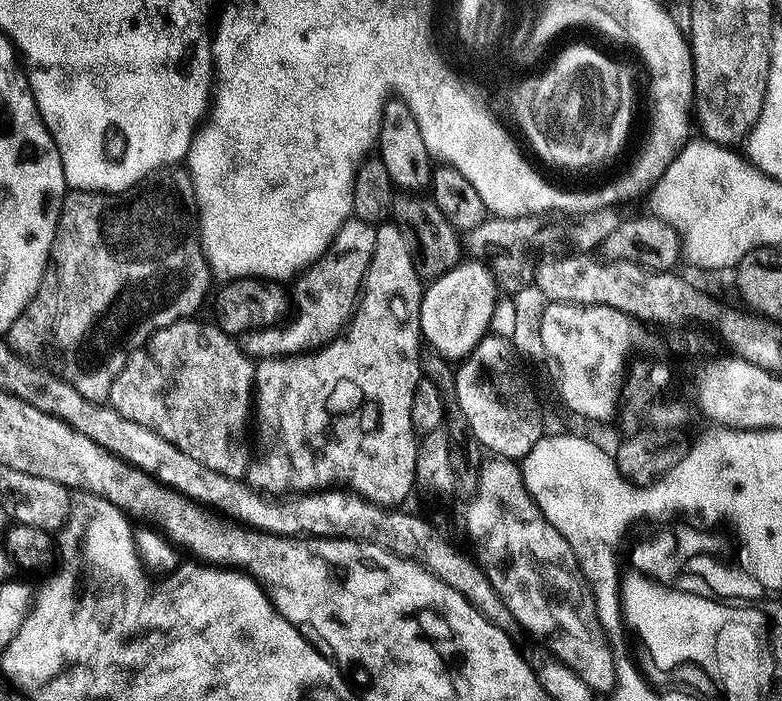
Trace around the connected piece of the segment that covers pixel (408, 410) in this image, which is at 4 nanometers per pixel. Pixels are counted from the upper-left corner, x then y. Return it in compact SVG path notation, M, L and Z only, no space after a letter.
M384 222L376 228L376 249L365 274L359 305L347 328L330 344L307 354L281 356L261 360L256 364L254 404L324 404L324 440L316 436L316 428L292 428L280 424L276 432L284 436L280 448L292 456L304 456L304 472L288 468L284 472L284 490L292 489L292 480L304 480L301 492L328 490L332 480L348 480L357 497L385 510L395 509L411 492L416 483L416 450L418 433L412 426L412 403L420 380L420 303L425 285L418 271L418 260L413 245L408 245L405 229L396 222Z

